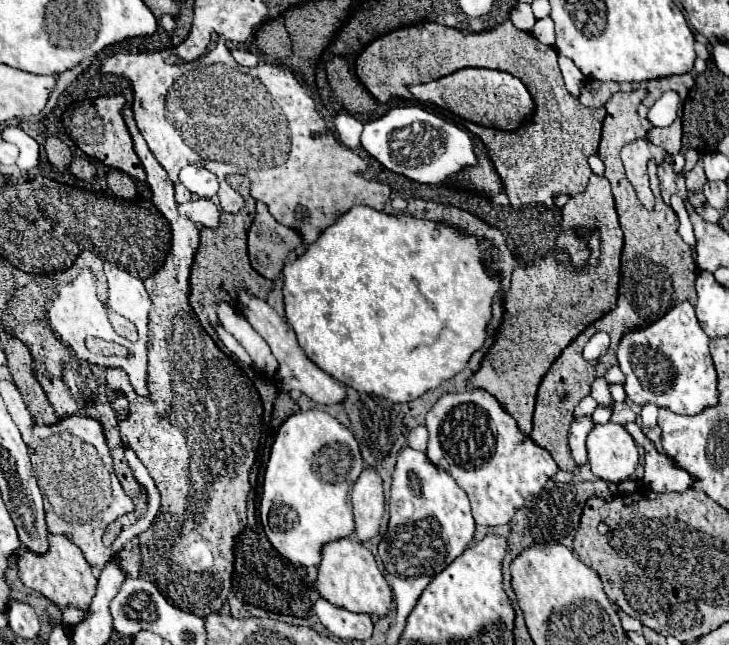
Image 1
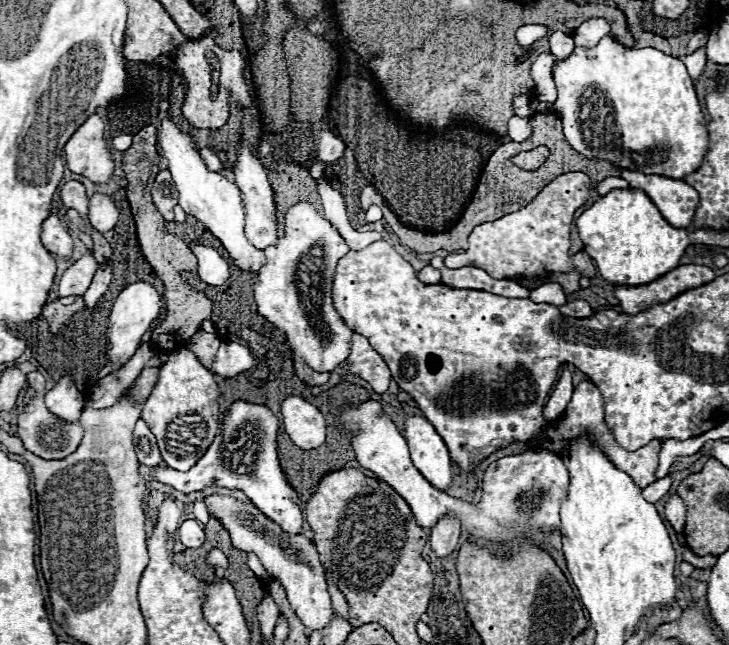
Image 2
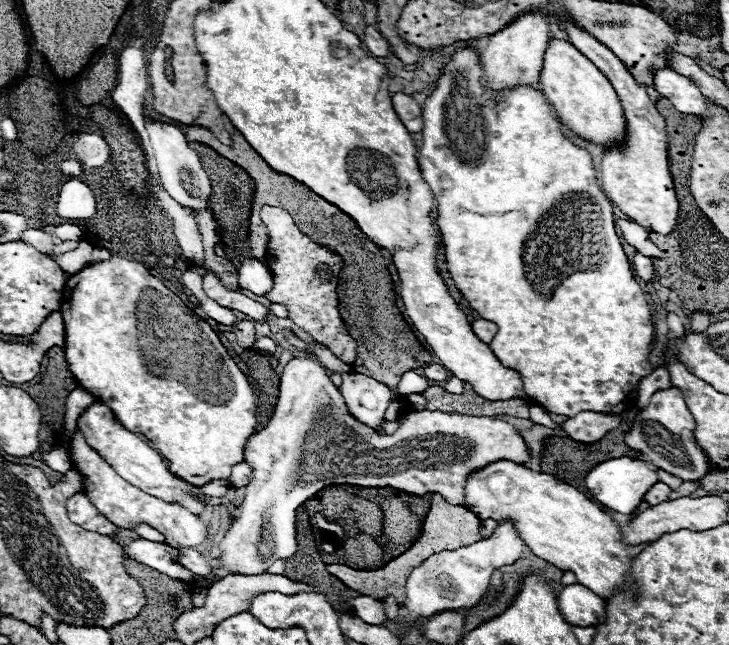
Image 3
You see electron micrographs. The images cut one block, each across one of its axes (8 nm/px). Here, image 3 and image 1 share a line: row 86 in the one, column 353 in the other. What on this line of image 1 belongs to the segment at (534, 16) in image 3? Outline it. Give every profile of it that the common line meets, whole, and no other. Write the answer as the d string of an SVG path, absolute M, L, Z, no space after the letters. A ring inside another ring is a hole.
M364 468L364 472L360 474L352 490L352 504L356 520L354 538L358 538L360 542L374 538L378 534L386 506L384 482L376 468Z

